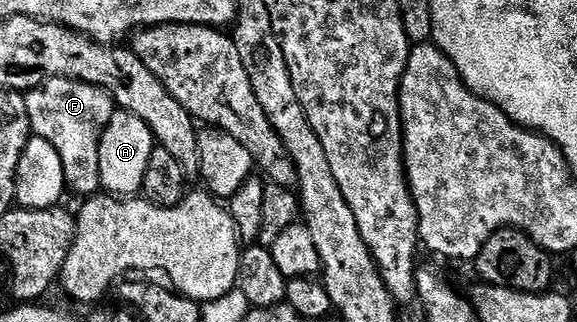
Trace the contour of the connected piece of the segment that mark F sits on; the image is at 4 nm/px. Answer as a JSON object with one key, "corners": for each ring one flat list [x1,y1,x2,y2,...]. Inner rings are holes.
{"corners":[[49,78,25,95,30,129,56,148,64,168,65,189,71,194,94,196,102,190,100,140,114,111,113,96,104,88,75,78]]}

